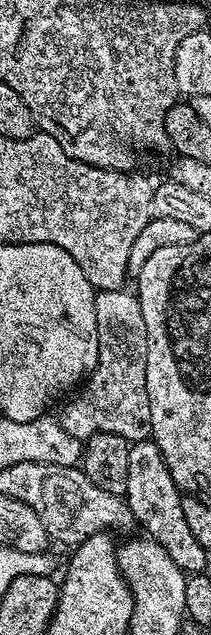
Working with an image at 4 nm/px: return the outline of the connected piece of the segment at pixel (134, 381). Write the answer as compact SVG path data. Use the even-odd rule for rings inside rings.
M124 288L97 291L96 317L98 318L96 369L87 377L83 387L71 397L73 400L61 410L60 414L58 413L59 424L65 428L66 433L81 442L99 432L120 435L129 442L149 439L152 427L150 398L146 394L148 343L140 297Z

